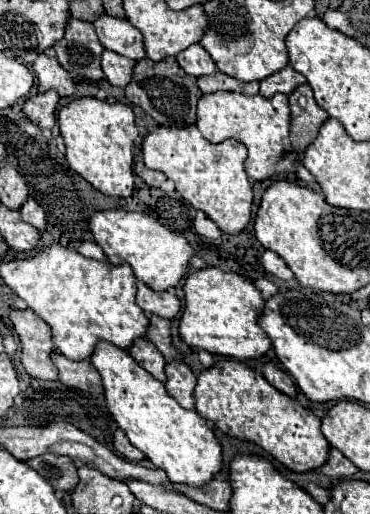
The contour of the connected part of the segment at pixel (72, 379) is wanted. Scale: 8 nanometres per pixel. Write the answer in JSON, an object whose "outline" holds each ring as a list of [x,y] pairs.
{"outline":[[[61,353],[51,355],[53,365],[59,369],[59,381],[67,387],[89,391],[89,393],[103,393],[101,377],[97,369],[85,359],[85,361],[71,361]]]}

